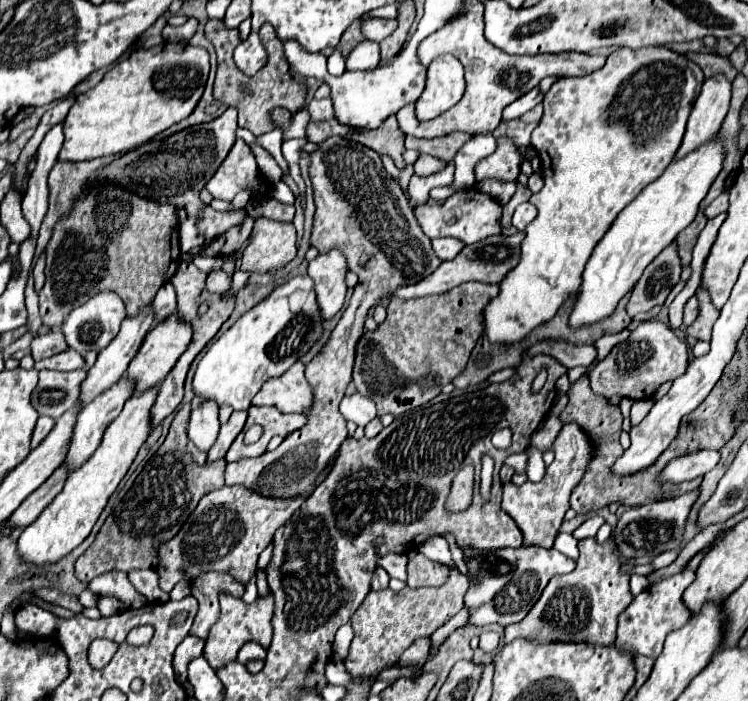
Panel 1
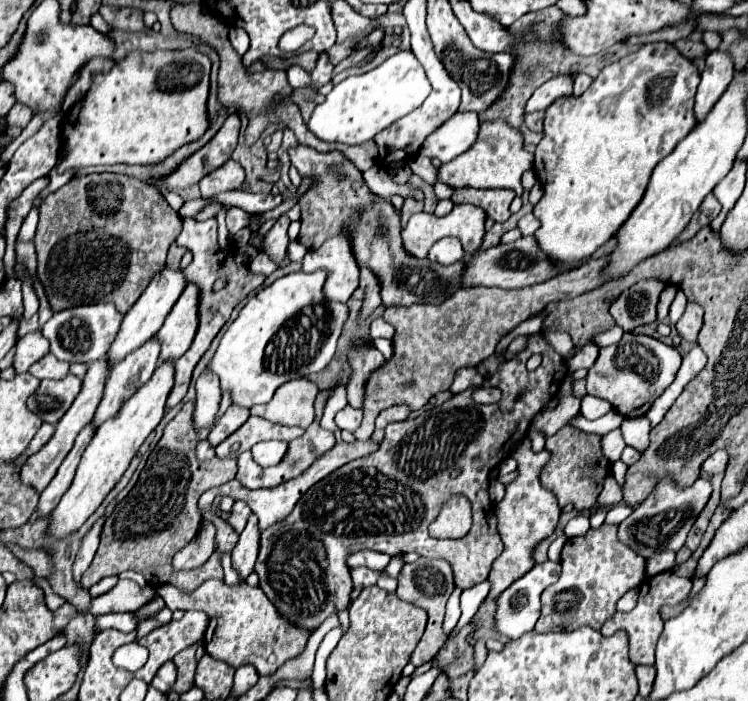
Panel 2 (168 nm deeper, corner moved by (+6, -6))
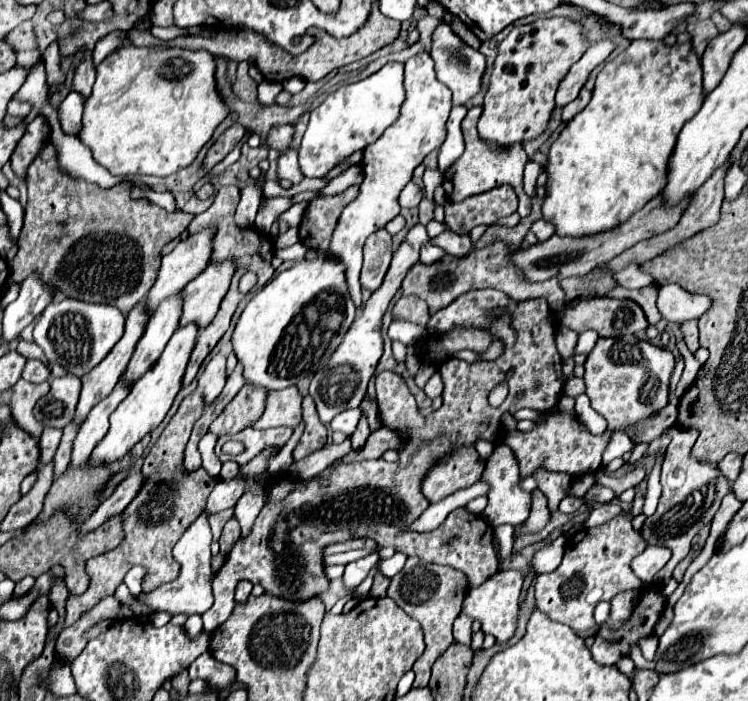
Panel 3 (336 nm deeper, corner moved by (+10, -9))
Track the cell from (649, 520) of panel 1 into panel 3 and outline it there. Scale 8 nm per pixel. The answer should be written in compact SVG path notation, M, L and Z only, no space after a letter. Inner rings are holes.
M669 427L665 433L671 435L671 443L665 453L663 469L661 469L661 485L663 485L663 495L661 503L655 511L653 517L647 517L641 535L649 545L665 545L673 551L673 567L681 559L687 557L691 539L697 535L697 531L711 523L721 499L731 493L731 483L727 477L721 475L717 465L707 465L699 463L695 457L691 457L691 447L699 437L697 429L679 429L679 427Z

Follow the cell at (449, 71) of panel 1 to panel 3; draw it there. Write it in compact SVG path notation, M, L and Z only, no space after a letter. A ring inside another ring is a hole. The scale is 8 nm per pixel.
M419 53L405 63L405 101L401 105L399 119L385 129L385 133L363 151L363 171L365 181L359 185L359 195L351 201L337 223L337 229L331 239L331 247L327 251L309 251L307 259L319 255L331 255L345 263L347 267L347 285L351 289L351 297L355 305L362 303L362 286L359 280L361 261L363 261L363 245L365 239L375 233L377 229L385 227L391 219L399 215L397 197L401 189L411 181L413 171L423 159L433 151L439 149L447 137L447 117L451 111L451 93L441 85L435 77L433 59L429 53Z

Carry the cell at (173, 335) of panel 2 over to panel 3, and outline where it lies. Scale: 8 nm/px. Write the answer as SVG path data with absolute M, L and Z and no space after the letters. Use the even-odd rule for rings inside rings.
M229 259L213 261L207 265L203 273L199 273L193 281L189 281L183 289L185 301L183 301L181 325L187 325L189 321L197 321L199 327L209 325L223 297L229 291L235 271L237 271L235 261Z

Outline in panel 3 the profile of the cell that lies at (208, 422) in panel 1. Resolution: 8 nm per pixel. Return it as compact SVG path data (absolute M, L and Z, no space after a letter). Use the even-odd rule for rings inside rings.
M217 353L211 357L211 361L205 365L203 375L199 377L199 385L201 385L203 395L205 395L205 405L213 403L219 397L219 393L225 387L225 381L227 381L225 357L221 353Z

